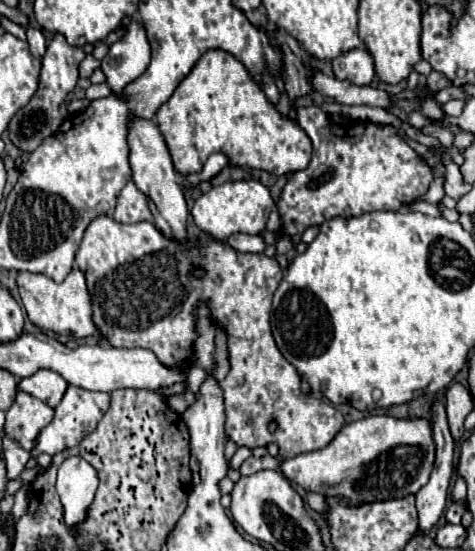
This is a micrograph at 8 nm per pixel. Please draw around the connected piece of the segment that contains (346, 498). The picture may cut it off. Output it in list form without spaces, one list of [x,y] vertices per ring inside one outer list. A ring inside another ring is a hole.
[[[369,416],[351,422],[339,430],[339,434],[321,450],[305,452],[295,458],[283,460],[277,468],[287,480],[299,484],[305,492],[317,492],[325,498],[339,498],[343,506],[361,506],[369,502],[383,502],[393,498],[405,498],[417,494],[429,480],[435,462],[435,444],[431,434],[431,424],[427,420],[397,420],[391,416]]]

